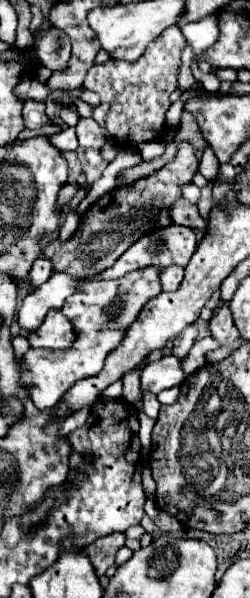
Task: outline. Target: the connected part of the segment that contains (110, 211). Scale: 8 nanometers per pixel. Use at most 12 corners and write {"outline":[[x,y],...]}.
{"outline":[[181,143],[171,163],[113,189],[43,257],[89,279],[141,235],[169,227],[169,207],[199,159]]}

